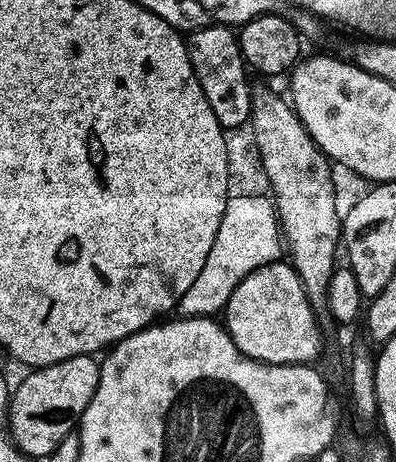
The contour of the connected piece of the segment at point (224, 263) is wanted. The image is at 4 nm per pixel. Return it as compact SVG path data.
M235 196L229 198L225 205L225 215L219 224L219 232L215 232L215 240L207 252L207 260L203 260L203 268L199 268L199 276L191 280L187 292L180 295L179 310L186 318L208 318L217 316L224 311L229 303L231 292L237 287L248 274L255 272L261 266L269 262L278 261L283 254L283 235L279 229L277 220L277 208L272 197L259 196Z

